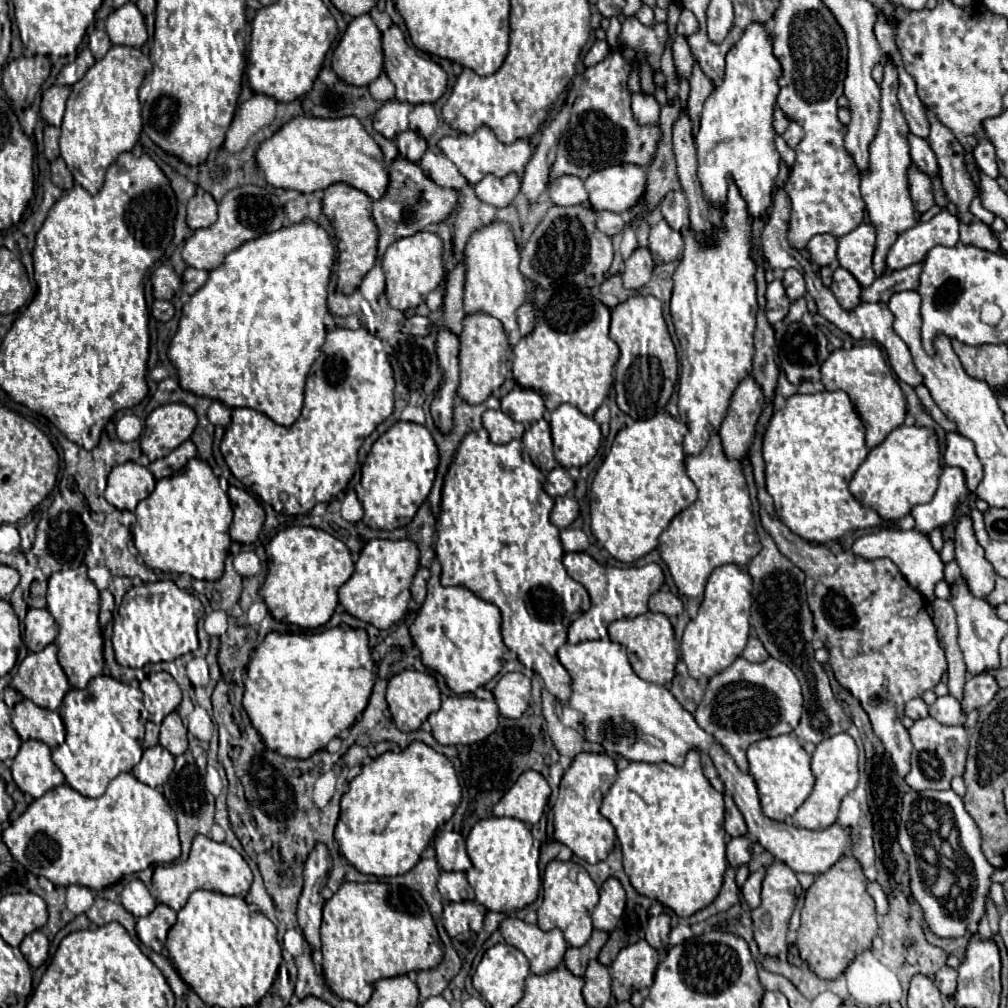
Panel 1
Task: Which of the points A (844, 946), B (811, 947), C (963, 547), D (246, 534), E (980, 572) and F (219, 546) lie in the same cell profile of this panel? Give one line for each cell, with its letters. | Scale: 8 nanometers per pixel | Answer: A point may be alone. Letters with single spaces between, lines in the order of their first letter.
A B
C E
D
F

